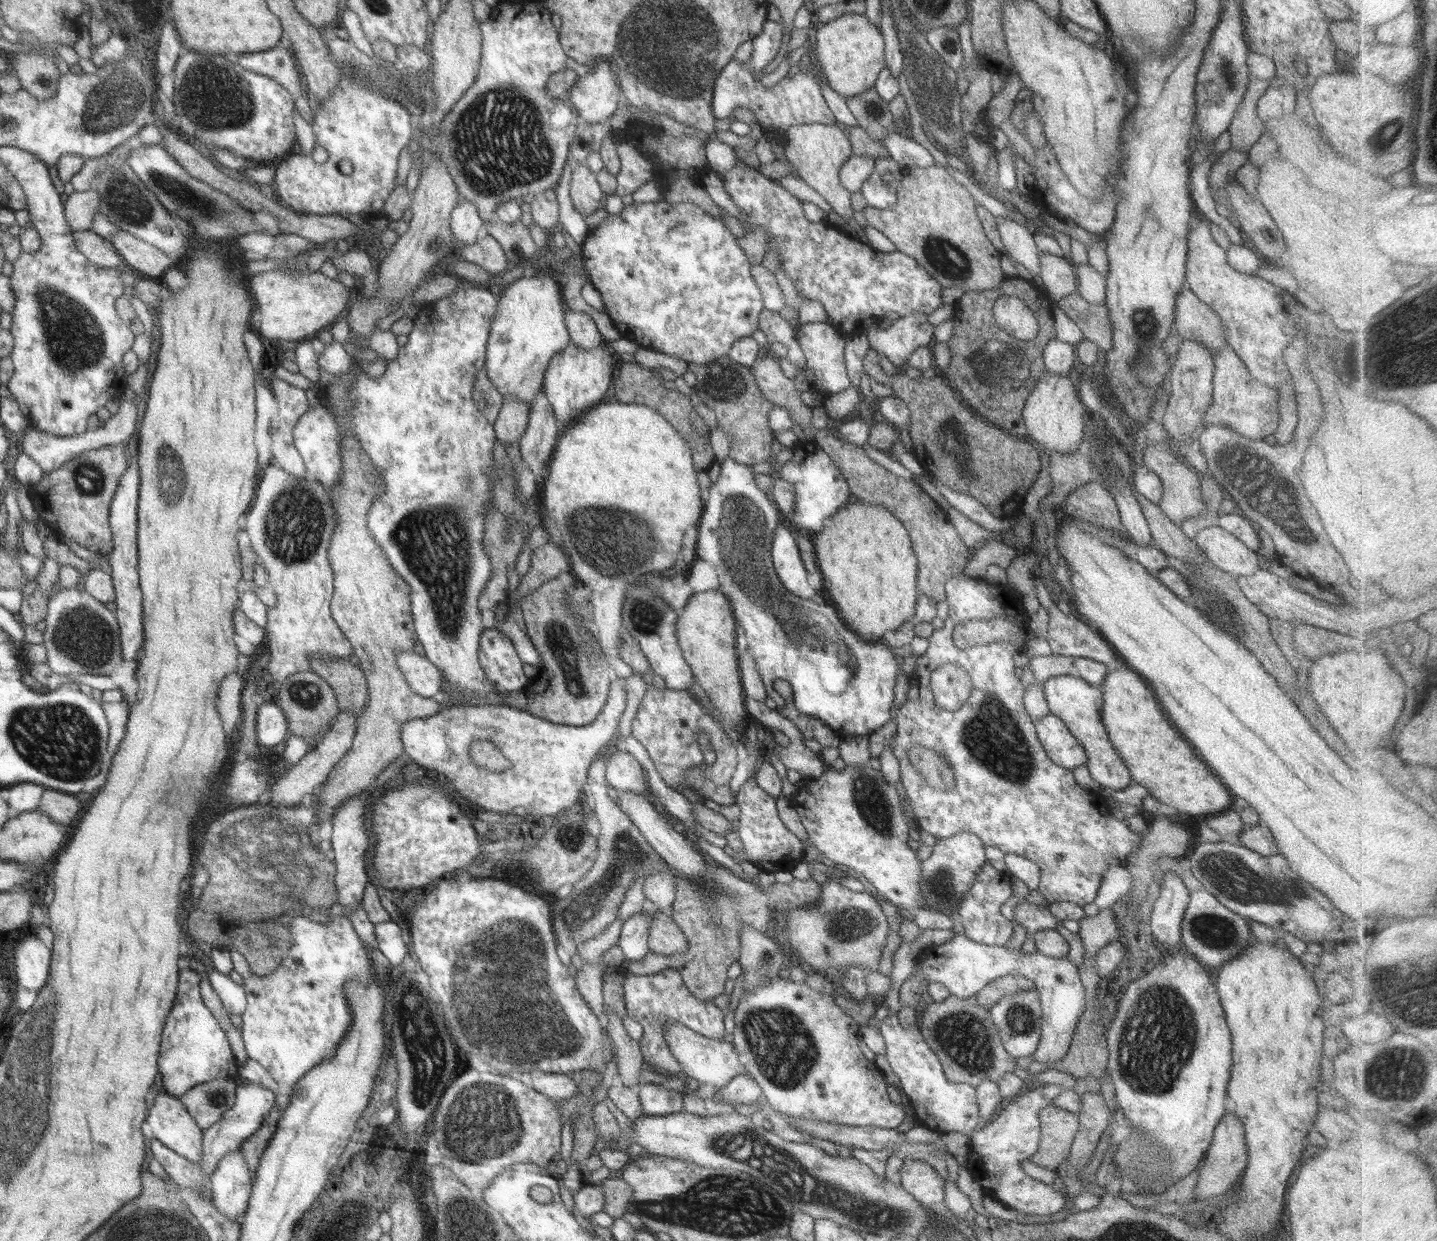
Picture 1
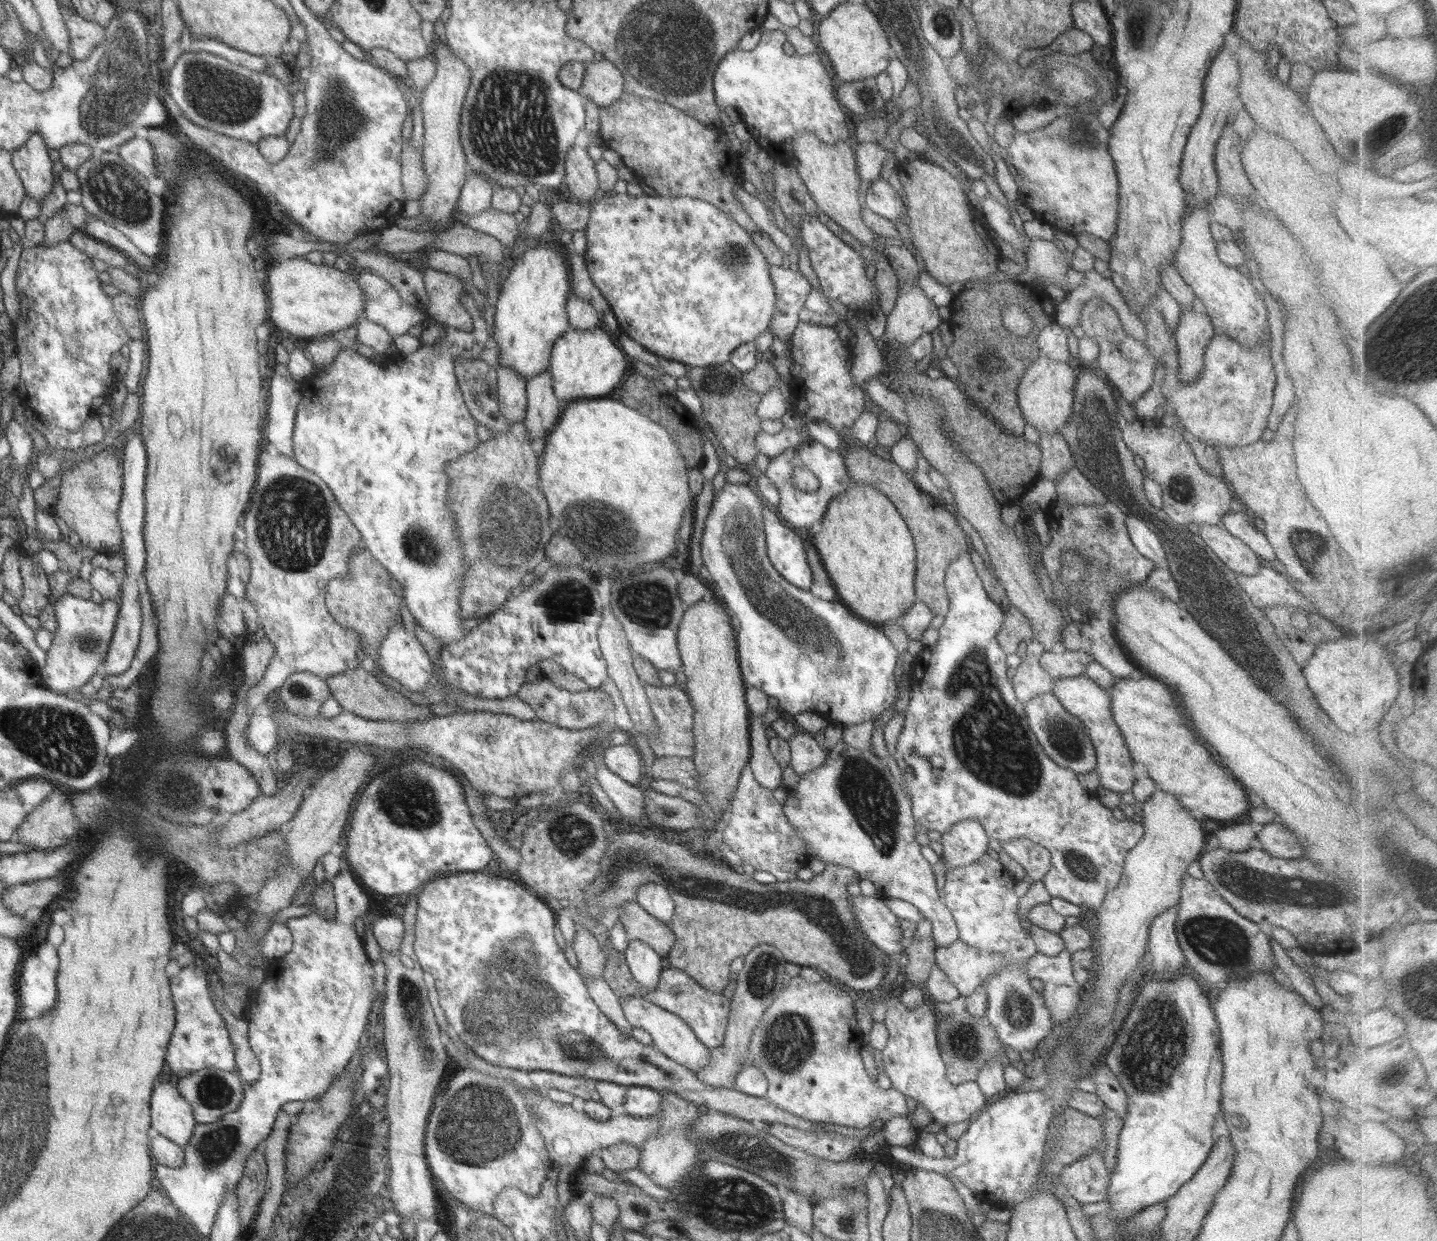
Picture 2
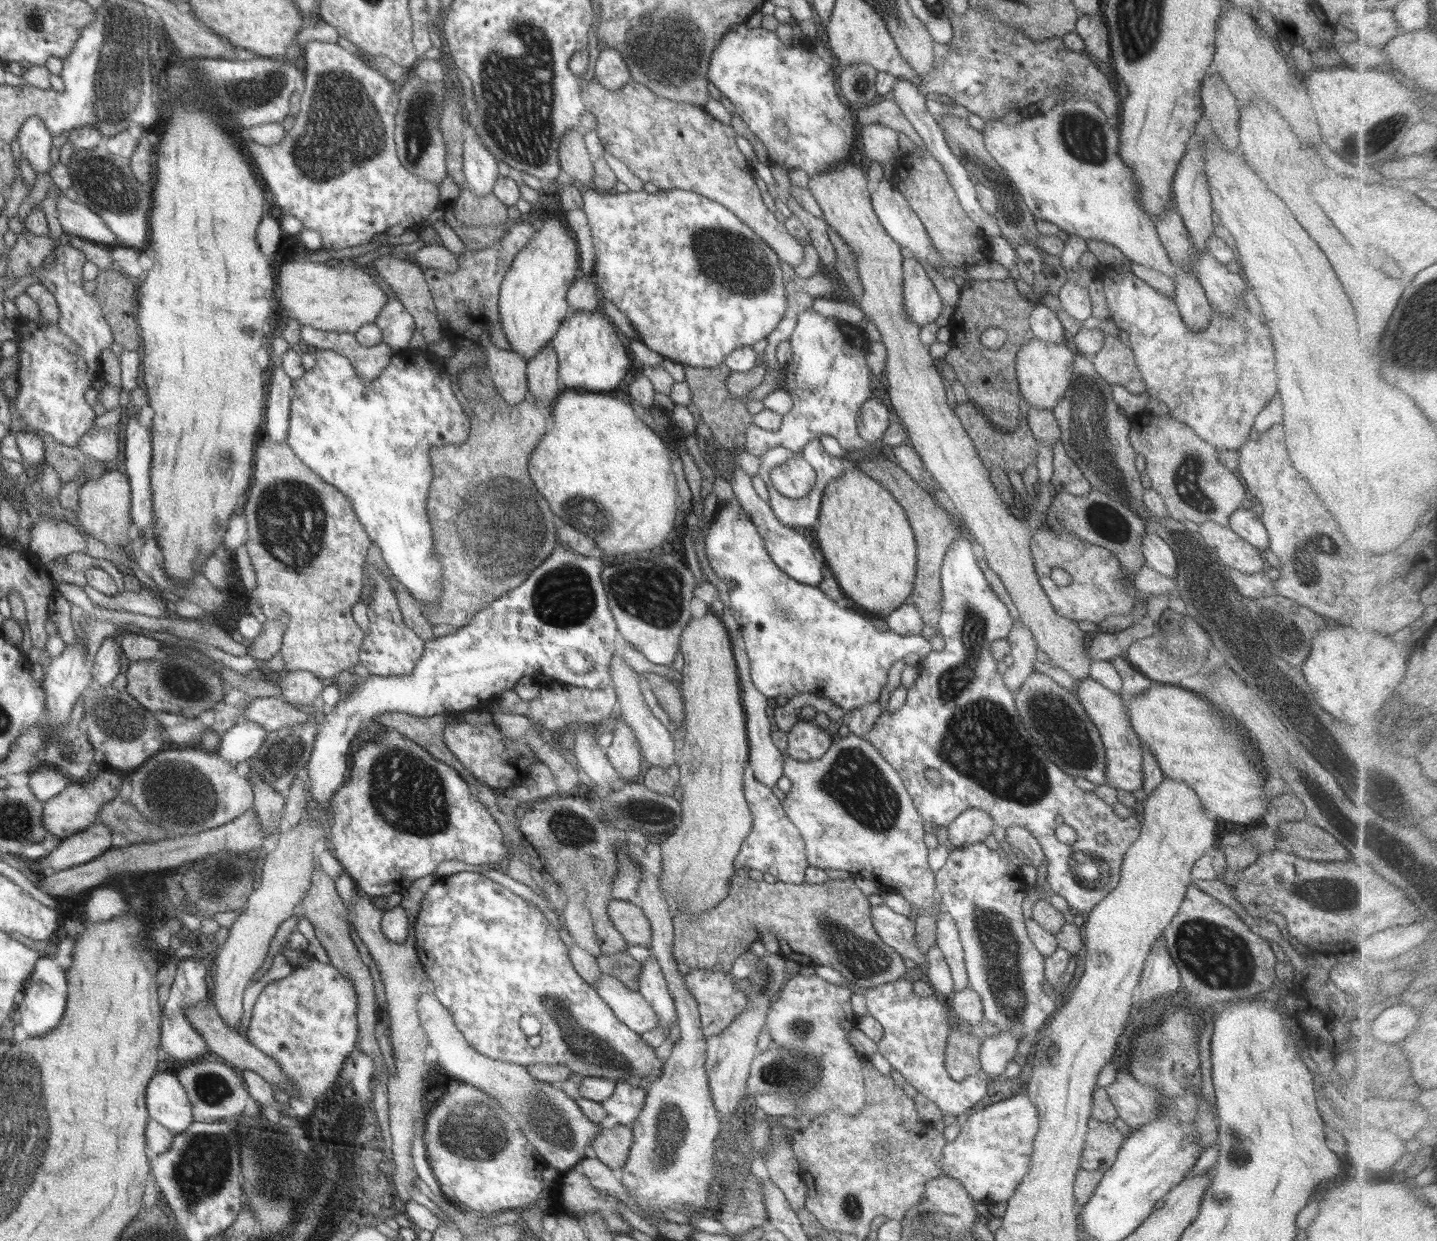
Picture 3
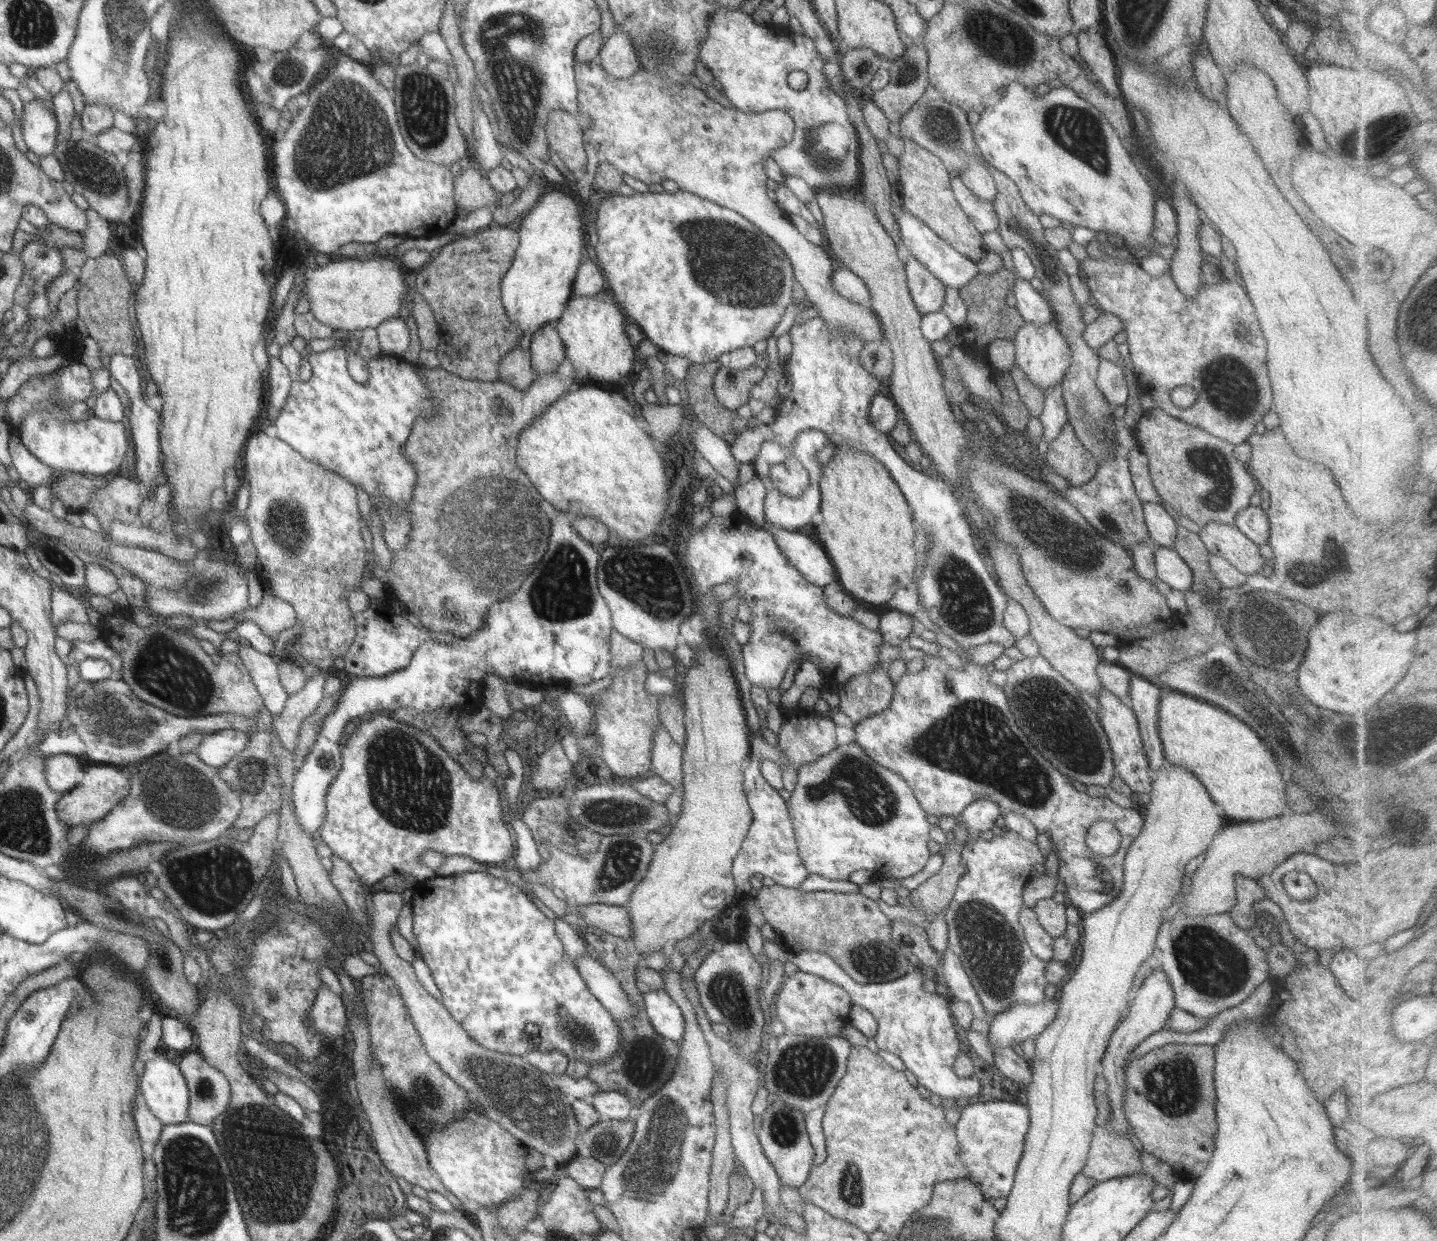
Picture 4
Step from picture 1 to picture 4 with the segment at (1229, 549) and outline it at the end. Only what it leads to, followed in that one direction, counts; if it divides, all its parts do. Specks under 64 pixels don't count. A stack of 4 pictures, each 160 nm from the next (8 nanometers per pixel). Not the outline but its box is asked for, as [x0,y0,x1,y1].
[1198,522,1268,574]

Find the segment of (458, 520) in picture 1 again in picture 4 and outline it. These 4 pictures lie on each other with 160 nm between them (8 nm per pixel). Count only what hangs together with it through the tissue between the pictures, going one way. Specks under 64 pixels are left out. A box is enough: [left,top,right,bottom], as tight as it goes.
[272,343,434,553]

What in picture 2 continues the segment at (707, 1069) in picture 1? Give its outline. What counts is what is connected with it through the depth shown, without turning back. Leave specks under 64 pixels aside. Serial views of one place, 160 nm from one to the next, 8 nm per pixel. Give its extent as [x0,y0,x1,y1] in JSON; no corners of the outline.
[619,994,711,1074]

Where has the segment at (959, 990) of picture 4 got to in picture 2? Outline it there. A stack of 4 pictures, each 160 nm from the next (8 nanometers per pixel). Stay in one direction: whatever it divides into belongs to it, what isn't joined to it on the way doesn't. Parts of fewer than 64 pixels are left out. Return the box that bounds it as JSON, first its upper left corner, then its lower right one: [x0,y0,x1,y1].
[784,747,959,948]

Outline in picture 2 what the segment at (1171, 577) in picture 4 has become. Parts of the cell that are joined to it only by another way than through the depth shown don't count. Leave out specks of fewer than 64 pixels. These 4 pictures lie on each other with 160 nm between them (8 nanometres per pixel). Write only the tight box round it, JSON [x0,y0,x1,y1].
[1125,515,1168,566]

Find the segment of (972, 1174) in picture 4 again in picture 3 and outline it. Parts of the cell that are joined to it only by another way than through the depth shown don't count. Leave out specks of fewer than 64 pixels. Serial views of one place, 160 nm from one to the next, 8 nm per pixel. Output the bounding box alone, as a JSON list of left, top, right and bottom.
[939,1094,1039,1206]

